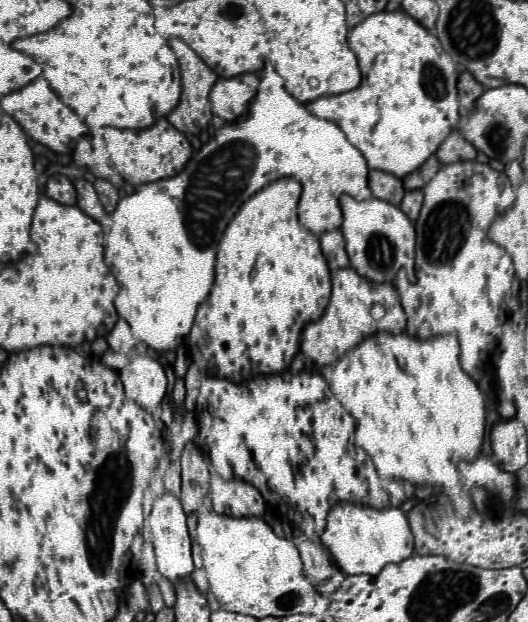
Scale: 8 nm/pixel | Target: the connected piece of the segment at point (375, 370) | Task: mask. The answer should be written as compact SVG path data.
M378 332L352 348L334 366L330 388L342 406L356 420L356 444L366 450L382 478L408 480L414 486L456 486L460 484L460 462L478 458L484 430L486 408L484 396L474 380L460 366L460 344L456 334L434 336L428 340L410 338L408 334Z

